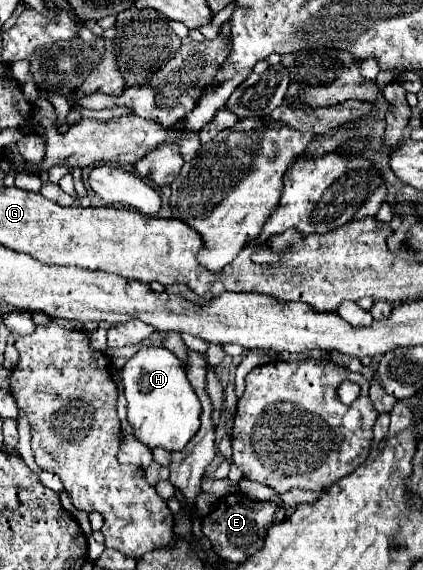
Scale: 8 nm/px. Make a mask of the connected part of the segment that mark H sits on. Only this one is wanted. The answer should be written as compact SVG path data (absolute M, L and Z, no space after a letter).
M143 346L121 370L125 384L125 398L129 402L127 420L137 432L137 438L153 448L163 446L169 452L183 450L185 444L199 430L201 404L193 392L183 362L163 346Z

